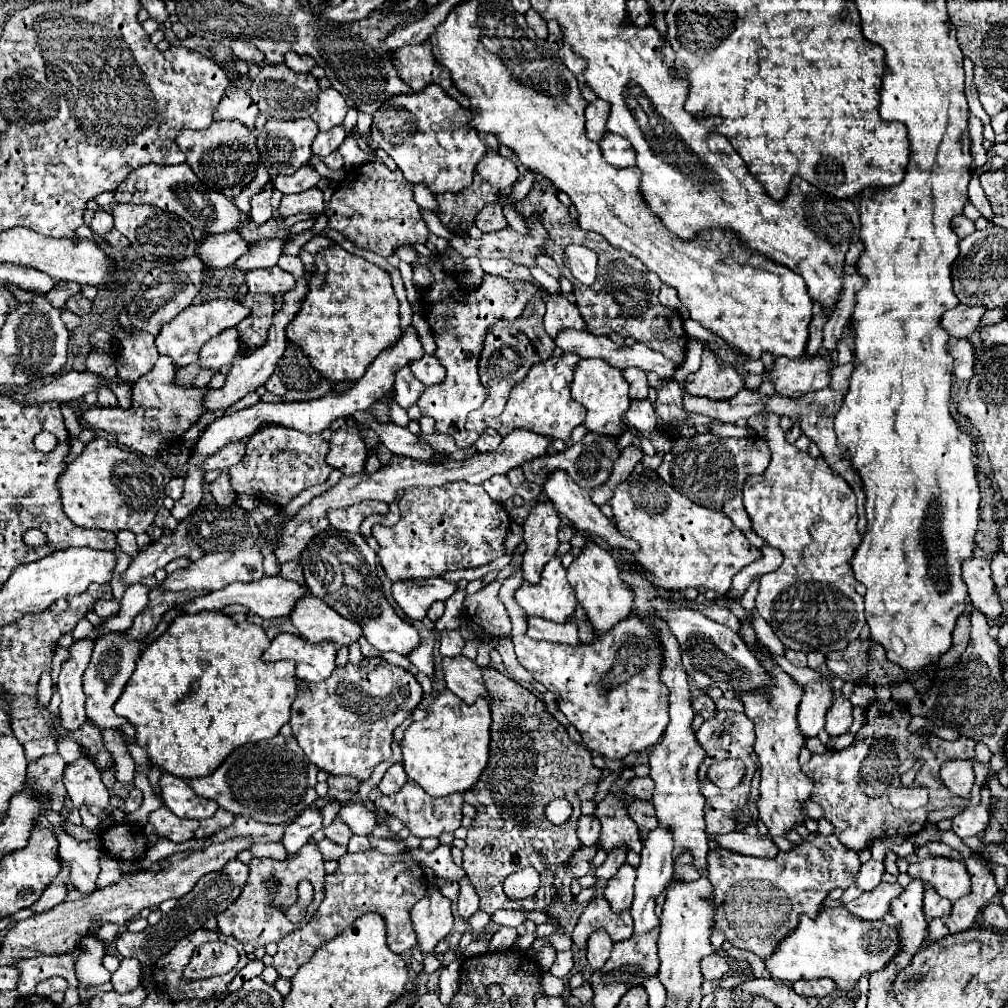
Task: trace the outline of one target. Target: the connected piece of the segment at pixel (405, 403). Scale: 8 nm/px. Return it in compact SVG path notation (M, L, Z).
M405 365L405 369L399 369L399 373L395 375L395 401L403 409L409 409L421 397L423 387L425 385L411 373L409 365Z

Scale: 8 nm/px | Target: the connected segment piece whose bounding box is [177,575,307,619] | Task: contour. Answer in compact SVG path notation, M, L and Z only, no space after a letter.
M265 575L259 581L231 583L219 591L207 593L203 597L195 597L195 601L187 601L187 605L177 605L177 609L183 613L201 613L201 611L221 611L221 609L231 607L231 605L243 605L247 611L251 611L263 619L271 619L271 617L289 615L291 609L295 607L295 601L303 595L307 595L307 587L301 587L293 581L285 581L281 577L267 577Z

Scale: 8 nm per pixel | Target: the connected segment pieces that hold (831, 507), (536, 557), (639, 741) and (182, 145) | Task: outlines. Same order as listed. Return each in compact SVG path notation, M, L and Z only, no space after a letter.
M763 413L763 417L767 421L763 439L771 449L771 463L765 473L747 477L743 485L743 503L753 521L753 531L763 537L767 545L783 553L783 565L775 573L759 577L757 613L771 625L787 649L803 653L819 651L827 655L831 651L845 649L849 641L859 637L865 625L863 597L855 591L857 581L851 573L851 565L847 565L847 561L851 561L851 553L855 553L861 541L857 533L855 493L849 483L825 463L823 457L813 459L807 451L799 451L795 445L787 443L775 413Z
M539 501L527 519L523 521L525 553L523 553L523 579L529 583L539 583L539 575L545 563L555 555L559 541L559 515L553 501Z
M635 611L611 633L595 633L591 629L593 641L581 645L559 645L549 641L535 641L527 635L511 637L519 663L555 695L559 711L569 719L569 723L581 733L587 749L601 753L609 759L623 759L631 751L643 751L653 747L663 735L669 713L667 713L667 687L659 681L663 665L663 645L659 643L659 633L651 623L645 623Z
M215 121L205 131L183 131L177 137L179 149L187 157L187 165L209 187L227 197L237 197L247 187L259 167L259 149L253 131L239 121Z

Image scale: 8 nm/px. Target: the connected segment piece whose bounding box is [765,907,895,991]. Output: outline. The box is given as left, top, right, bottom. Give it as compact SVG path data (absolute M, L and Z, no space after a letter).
M829 907L823 909L817 919L811 919L807 915L799 917L799 925L783 941L779 941L771 957L765 957L765 967L773 979L793 983L799 977L831 977L839 989L851 991L863 973L883 969L893 953L895 949L865 947L865 941L861 941L861 919L853 913L847 913L843 907Z

